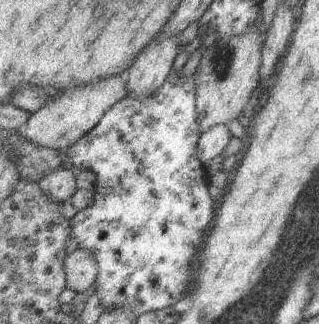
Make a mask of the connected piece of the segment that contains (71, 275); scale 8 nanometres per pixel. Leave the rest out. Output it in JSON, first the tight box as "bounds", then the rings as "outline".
{"bounds":[66,247,99,293],"outline":[[[78,247],[66,257],[67,287],[82,293],[97,283],[99,263],[96,256],[88,250]]]}

